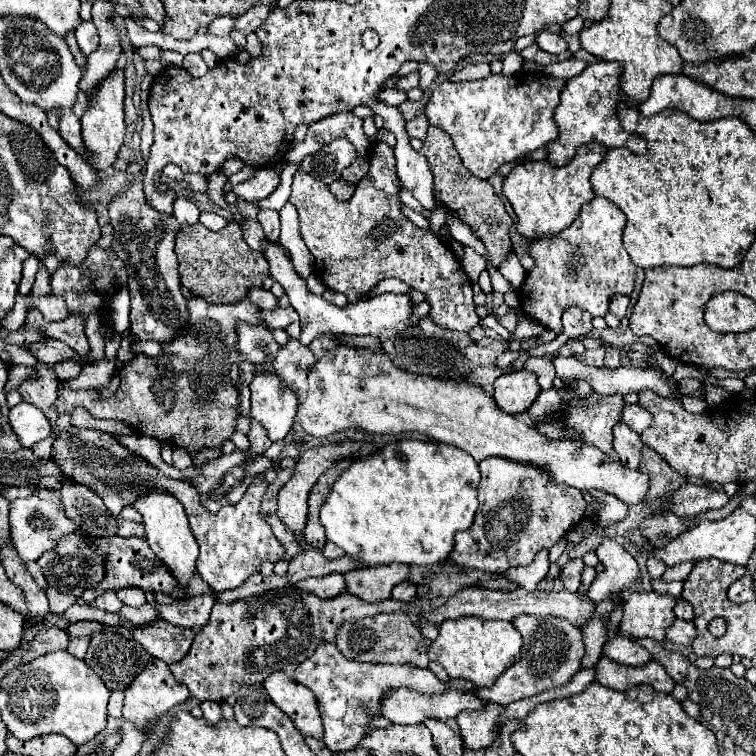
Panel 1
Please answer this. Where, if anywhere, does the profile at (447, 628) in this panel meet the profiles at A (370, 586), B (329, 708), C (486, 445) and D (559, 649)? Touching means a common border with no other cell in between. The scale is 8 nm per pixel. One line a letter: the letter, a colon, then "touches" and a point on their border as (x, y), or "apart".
A: apart
B: touches (464, 680)
C: apart
D: touches (510, 665)

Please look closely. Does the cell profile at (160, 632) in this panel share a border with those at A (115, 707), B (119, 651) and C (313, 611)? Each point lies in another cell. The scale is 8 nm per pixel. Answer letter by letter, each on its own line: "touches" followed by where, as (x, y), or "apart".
A: apart
B: touches (141, 645)
C: touches (186, 653)

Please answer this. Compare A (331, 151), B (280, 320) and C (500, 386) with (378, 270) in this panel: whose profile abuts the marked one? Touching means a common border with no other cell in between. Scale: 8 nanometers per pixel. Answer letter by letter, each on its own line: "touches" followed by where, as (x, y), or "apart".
A: touches (313, 177)
B: apart
C: apart

